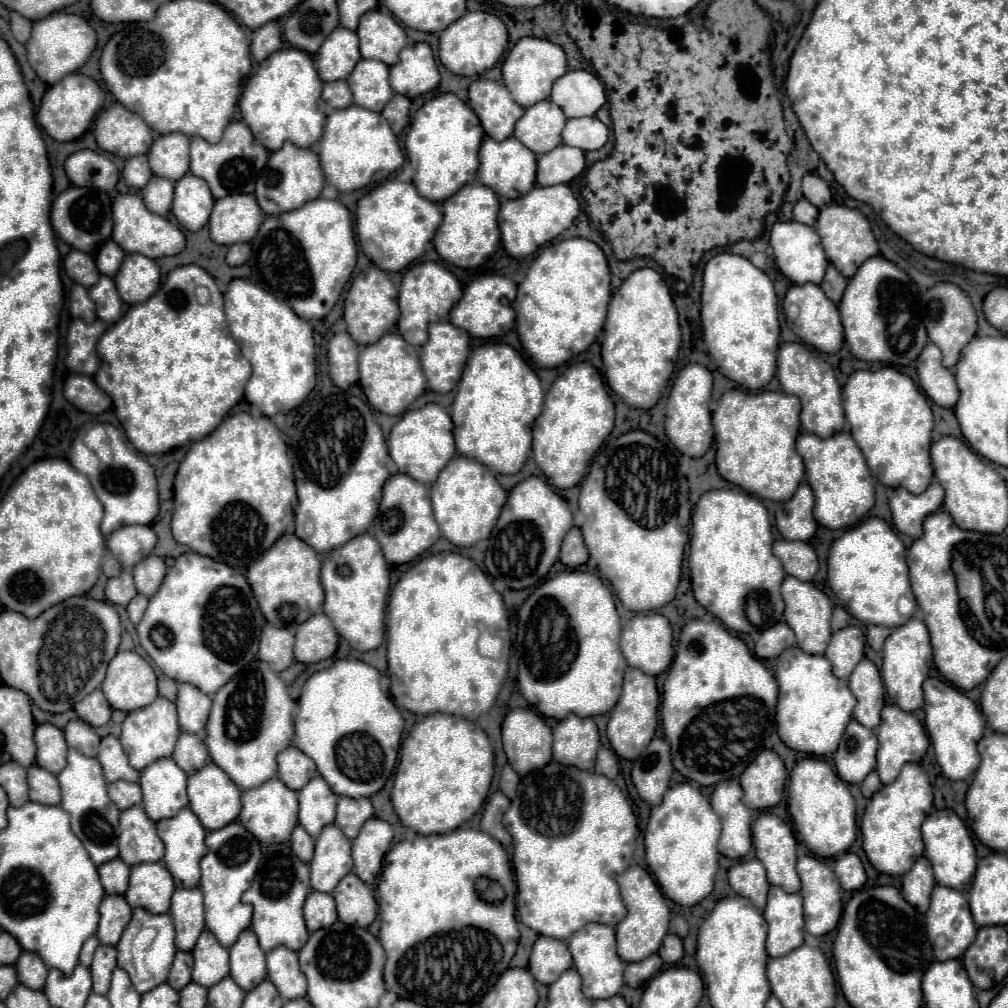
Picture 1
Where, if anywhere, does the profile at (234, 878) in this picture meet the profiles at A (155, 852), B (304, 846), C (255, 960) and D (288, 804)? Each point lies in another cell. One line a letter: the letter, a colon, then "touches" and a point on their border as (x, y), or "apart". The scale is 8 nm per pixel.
A: apart
B: apart
C: touches (238, 937)
D: touches (250, 832)

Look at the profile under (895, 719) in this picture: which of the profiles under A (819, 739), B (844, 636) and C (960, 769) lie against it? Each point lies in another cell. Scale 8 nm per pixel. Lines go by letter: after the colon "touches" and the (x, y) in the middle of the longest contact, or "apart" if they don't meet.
A: apart
B: apart
C: touches (927, 735)

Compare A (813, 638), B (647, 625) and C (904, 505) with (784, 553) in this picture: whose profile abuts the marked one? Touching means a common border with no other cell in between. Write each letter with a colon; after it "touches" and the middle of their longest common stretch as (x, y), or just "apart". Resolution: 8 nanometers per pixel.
A: touches (798, 578)
B: apart
C: apart

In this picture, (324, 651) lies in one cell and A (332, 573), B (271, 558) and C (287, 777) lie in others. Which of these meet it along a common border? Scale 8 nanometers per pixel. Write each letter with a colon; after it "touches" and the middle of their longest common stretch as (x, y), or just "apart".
A: touches (331, 623)
B: touches (307, 618)
C: apart

